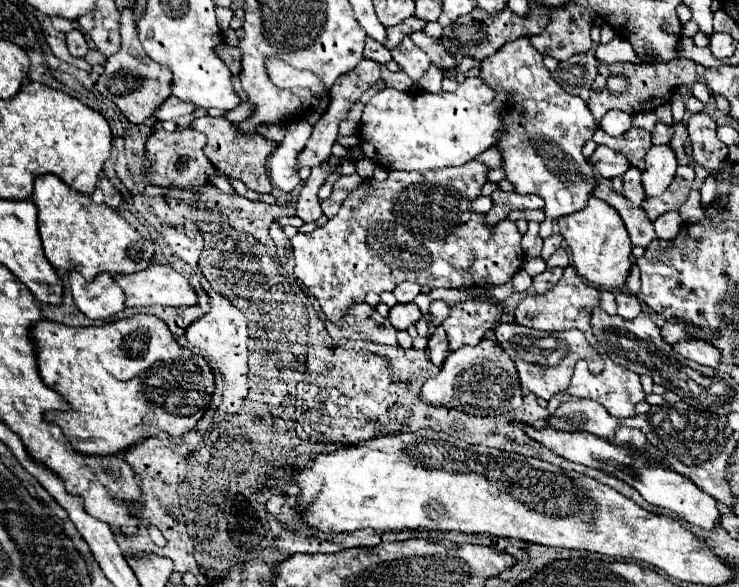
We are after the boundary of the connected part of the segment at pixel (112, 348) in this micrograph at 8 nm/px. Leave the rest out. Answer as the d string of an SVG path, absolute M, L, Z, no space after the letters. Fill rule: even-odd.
M138 313L138 315L130 317L130 319L112 321L99 327L69 327L68 325L43 319L38 321L34 327L30 329L30 339L32 339L32 345L34 345L34 349L36 349L36 361L38 361L38 371L40 371L42 381L44 381L50 389L54 389L56 393L60 393L60 395L70 403L70 409L68 409L68 411L51 411L44 416L44 419L50 421L50 423L58 423L58 427L62 429L62 433L68 437L70 445L72 445L78 453L84 453L84 455L116 455L116 453L120 453L120 451L126 451L126 449L132 445L132 439L146 439L146 437L154 435L154 431L158 431L158 429L160 429L160 431L166 431L166 433L170 433L170 435L184 435L184 433L188 433L188 431L196 425L196 421L204 415L204 411L206 411L208 405L210 405L210 397L212 397L212 393L214 393L214 375L212 375L208 363L206 363L202 357L194 355L192 351L182 349L182 347L174 341L174 337L172 337L172 333L168 331L166 323L160 321L160 319L154 317L154 315L142 315L142 313ZM180 377L188 377L188 383L180 383Z

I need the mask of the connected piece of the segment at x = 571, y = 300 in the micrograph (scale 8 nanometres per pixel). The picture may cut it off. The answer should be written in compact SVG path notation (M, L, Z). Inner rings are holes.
M568 265L564 269L562 279L550 291L546 291L544 295L528 295L518 303L516 323L530 329L542 329L542 331L578 329L586 335L590 329L590 301L586 301L586 281L578 277L572 265Z

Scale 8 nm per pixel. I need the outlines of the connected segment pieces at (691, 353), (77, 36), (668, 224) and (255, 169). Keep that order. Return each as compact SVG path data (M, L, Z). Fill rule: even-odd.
M680 341L674 345L674 351L686 359L692 359L700 365L708 365L714 369L720 365L722 359L720 351L712 343L704 343L704 341Z
M72 29L70 33L66 33L66 45L68 45L70 55L74 55L74 57L84 57L86 51L88 51L86 37L84 37L84 33L78 31L78 29Z
M666 213L654 221L654 229L656 229L658 239L666 239L666 241L674 239L678 235L680 227L682 227L682 219L678 213Z
M204 115L200 119L194 119L192 121L192 129L200 131L206 135L208 143L204 147L204 155L212 161L212 165L224 173L226 177L234 177L234 179L240 179L244 185L248 185L248 189L252 191L260 191L260 193L270 193L272 191L272 183L266 175L266 157L274 151L276 143L258 135L258 133L248 133L248 135L242 135L238 133L238 129L226 121L224 117L210 117L210 115Z

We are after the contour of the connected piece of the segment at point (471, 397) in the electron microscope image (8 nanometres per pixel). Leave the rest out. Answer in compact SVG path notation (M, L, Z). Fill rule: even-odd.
M482 339L474 347L452 351L444 359L440 373L424 383L420 399L426 405L450 405L452 409L462 409L470 415L490 417L518 409L522 405L522 391L512 359L502 353L502 347L496 341Z

